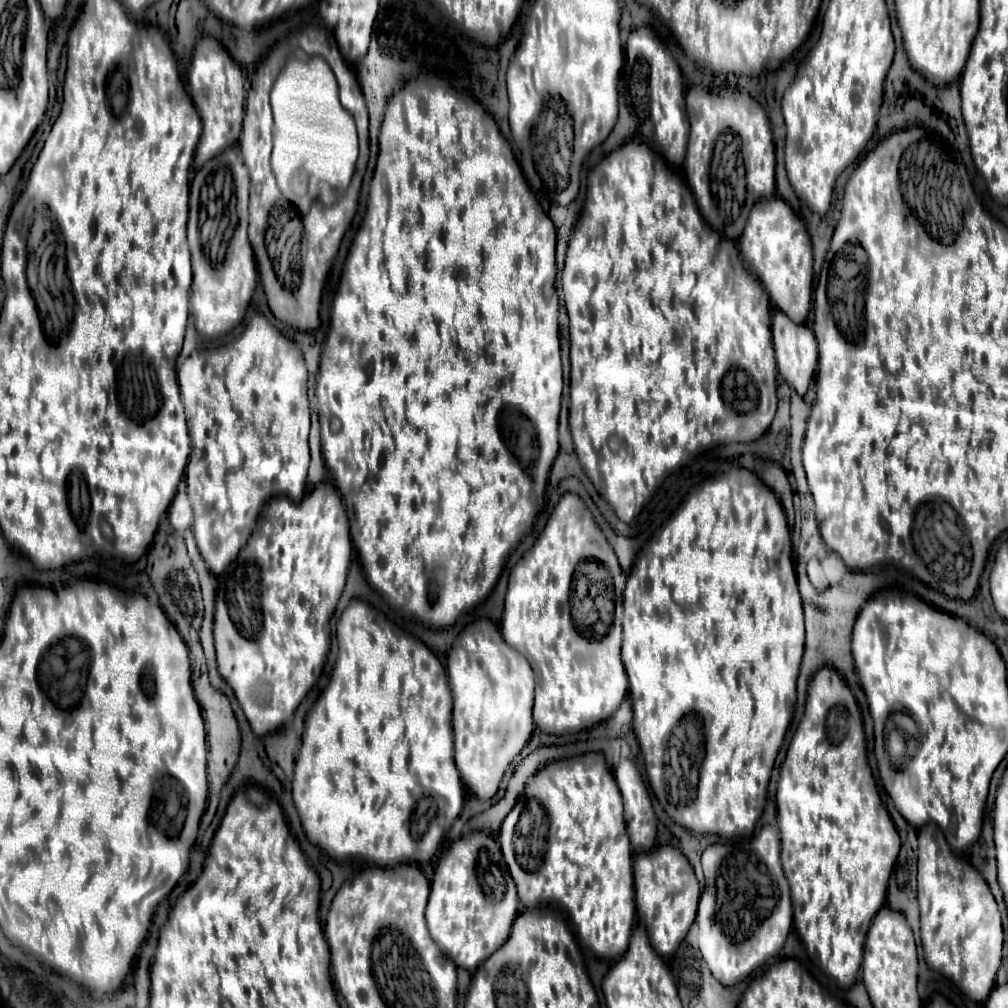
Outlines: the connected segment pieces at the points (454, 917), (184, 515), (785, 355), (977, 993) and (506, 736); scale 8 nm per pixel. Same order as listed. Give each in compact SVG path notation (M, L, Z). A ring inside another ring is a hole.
M476 831L454 841L450 848L443 852L432 879L432 891L426 907L426 923L434 943L446 957L450 957L456 963L456 967L474 973L480 963L484 963L502 943L506 943L516 913L518 913L518 895L514 889L514 881L506 871L504 857L500 853L494 835Z
M184 487L174 497L174 501L168 509L168 519L170 519L170 525L174 527L174 531L178 531L178 533L192 527L192 507L190 507L190 501L188 501Z
M778 309L772 317L772 335L774 335L774 351L776 351L776 365L780 377L800 395L804 397L812 385L812 379L818 371L818 343L814 339L814 333L806 325L792 323L786 315L782 315Z
M936 823L918 831L918 905L924 961L942 973L976 1005L986 1003L1002 963L1002 921L982 875L956 855Z
M480 619L474 625L466 627L462 635L456 639L448 653L448 681L452 689L452 727L454 727L454 759L460 771L464 785L482 801L492 799L498 791L498 785L514 761L514 757L524 749L532 733L536 731L532 721L532 705L534 705L534 673L528 661L506 645L500 635L500 629L490 619Z

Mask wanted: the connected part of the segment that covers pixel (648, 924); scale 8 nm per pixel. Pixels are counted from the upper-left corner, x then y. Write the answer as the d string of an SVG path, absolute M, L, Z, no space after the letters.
M670 845L636 855L634 891L636 891L636 899L634 899L636 913L648 931L654 951L664 959L674 955L678 945L684 941L686 933L690 931L690 925L694 923L696 907L700 899L700 885L688 859Z

